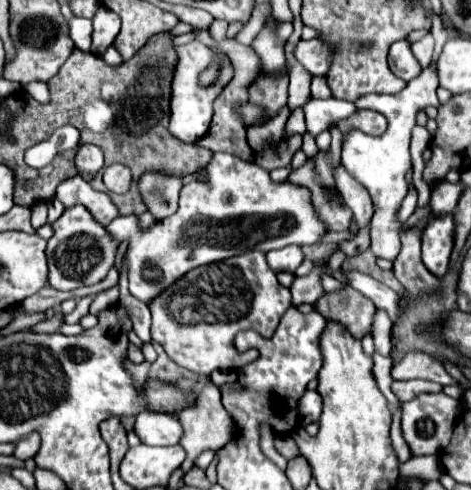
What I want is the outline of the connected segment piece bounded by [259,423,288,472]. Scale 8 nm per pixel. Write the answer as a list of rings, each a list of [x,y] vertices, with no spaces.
[[[267,423],[259,427],[260,447],[266,457],[271,459],[283,472],[285,472],[288,461],[282,457],[274,447],[275,433]]]

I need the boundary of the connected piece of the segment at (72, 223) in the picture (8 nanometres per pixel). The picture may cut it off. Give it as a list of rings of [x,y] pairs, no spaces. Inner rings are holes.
[[[77,205],[65,209],[63,215],[53,223],[53,237],[47,243],[47,259],[49,259],[49,285],[59,291],[73,291],[85,285],[95,285],[105,279],[107,271],[115,265],[117,243],[107,235],[105,227],[99,225],[91,213]]]

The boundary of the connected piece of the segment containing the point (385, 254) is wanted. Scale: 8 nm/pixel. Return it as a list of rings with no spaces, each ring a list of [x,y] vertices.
[[[429,65],[427,69],[417,75],[417,79],[411,79],[407,87],[397,95],[369,94],[359,98],[355,102],[358,109],[370,109],[379,111],[387,117],[387,131],[381,137],[365,135],[363,131],[347,131],[343,141],[343,167],[347,173],[351,173],[371,195],[375,215],[371,221],[371,251],[381,257],[393,261],[397,257],[397,251],[401,249],[401,227],[403,223],[397,219],[397,211],[407,195],[407,173],[411,171],[411,153],[409,153],[409,141],[411,141],[411,129],[415,127],[415,115],[417,111],[433,105],[439,107],[439,99],[435,95],[439,81],[435,67]]]

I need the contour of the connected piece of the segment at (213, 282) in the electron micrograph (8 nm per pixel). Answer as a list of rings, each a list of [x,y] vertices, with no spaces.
[[[249,251],[219,263],[185,273],[149,303],[153,323],[151,337],[163,345],[169,357],[195,373],[209,375],[215,369],[239,369],[259,357],[257,349],[239,353],[233,339],[239,331],[253,329],[261,337],[273,337],[281,315],[289,309],[291,293],[283,287],[265,261],[265,253]]]

